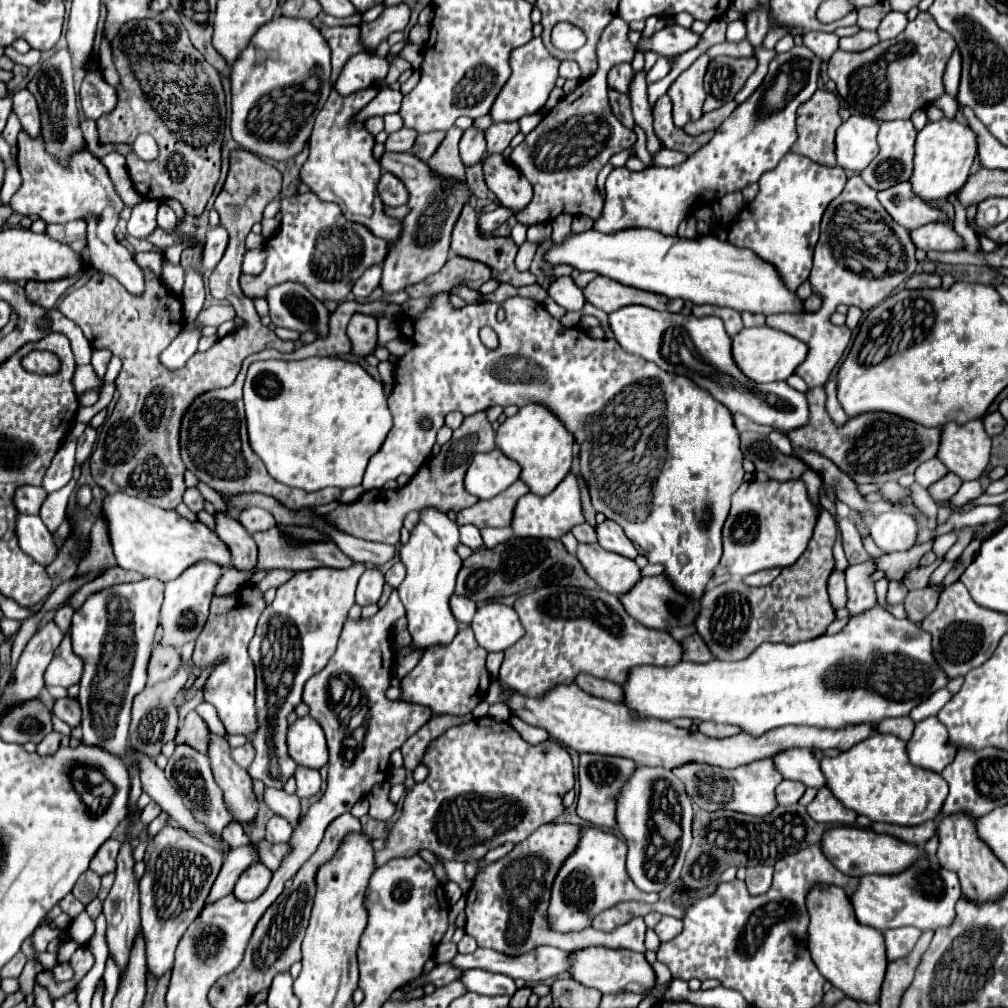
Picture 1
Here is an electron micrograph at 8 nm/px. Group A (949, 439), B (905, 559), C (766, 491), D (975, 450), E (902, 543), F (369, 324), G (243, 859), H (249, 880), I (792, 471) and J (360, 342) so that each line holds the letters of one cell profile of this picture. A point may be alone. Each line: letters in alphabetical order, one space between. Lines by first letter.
A D
B
C
E
F J
G
H
I

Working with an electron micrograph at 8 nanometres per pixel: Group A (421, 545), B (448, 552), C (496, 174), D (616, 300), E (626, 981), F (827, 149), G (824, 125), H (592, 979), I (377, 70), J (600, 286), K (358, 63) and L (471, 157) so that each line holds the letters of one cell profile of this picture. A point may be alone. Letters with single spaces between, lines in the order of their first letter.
A B
C
D J
E H
F G
I K
L

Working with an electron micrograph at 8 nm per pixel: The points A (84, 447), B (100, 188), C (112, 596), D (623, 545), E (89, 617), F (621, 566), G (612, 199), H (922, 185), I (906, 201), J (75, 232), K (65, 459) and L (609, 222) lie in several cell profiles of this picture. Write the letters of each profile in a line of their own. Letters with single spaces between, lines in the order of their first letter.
A
B
C E
D
F
G L
H
I
J
K

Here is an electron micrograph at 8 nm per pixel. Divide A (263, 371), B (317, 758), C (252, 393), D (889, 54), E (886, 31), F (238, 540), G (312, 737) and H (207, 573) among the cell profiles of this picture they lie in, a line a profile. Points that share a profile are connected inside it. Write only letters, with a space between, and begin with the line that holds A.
A C
B G
D
E
F
H

